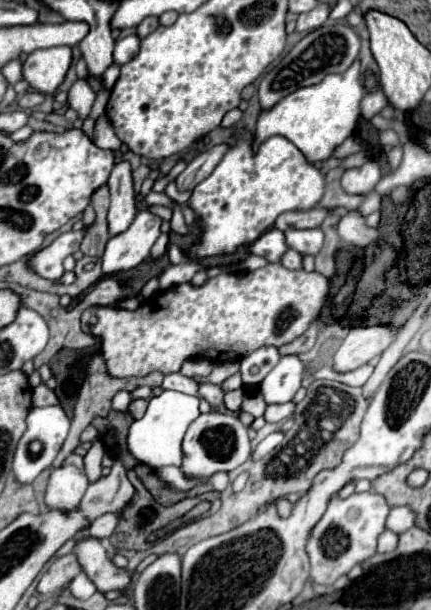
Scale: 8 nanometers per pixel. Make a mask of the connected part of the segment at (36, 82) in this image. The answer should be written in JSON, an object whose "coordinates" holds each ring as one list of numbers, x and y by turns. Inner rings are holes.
{"coordinates":[[71,47,35,49,33,53,29,53,23,65,23,77,39,93,51,95,65,81,71,61,73,61]]}

